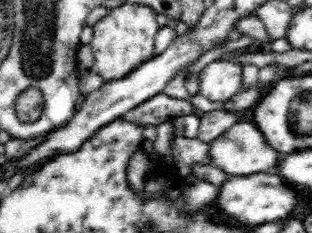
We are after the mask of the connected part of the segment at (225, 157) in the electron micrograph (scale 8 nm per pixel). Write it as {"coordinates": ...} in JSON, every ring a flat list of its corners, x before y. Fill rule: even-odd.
{"coordinates":[[241,121,232,125,220,137,209,141,207,143,207,153,209,153,209,163,221,169,228,176,246,176,250,173,268,171,280,161,280,157,284,157,284,155,278,155,278,153,268,149,264,136,254,124]]}

